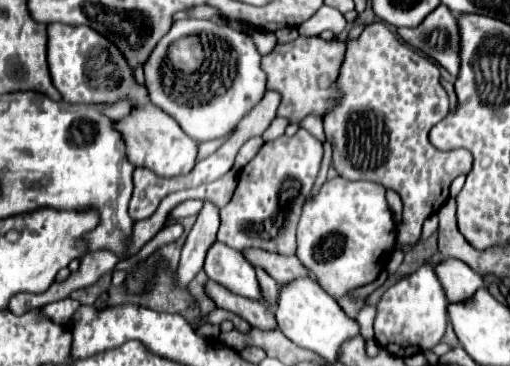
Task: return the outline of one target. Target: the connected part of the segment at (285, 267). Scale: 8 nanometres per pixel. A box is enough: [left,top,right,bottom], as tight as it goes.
[243,248,307,286]

